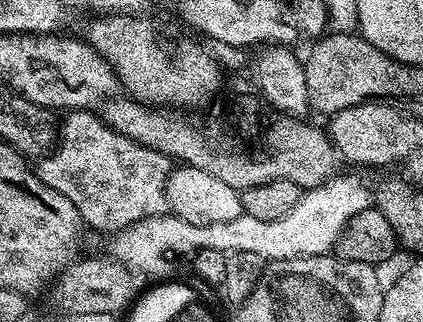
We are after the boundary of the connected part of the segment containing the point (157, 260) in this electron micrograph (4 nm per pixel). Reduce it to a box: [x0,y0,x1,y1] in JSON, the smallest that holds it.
[122,174,373,280]

